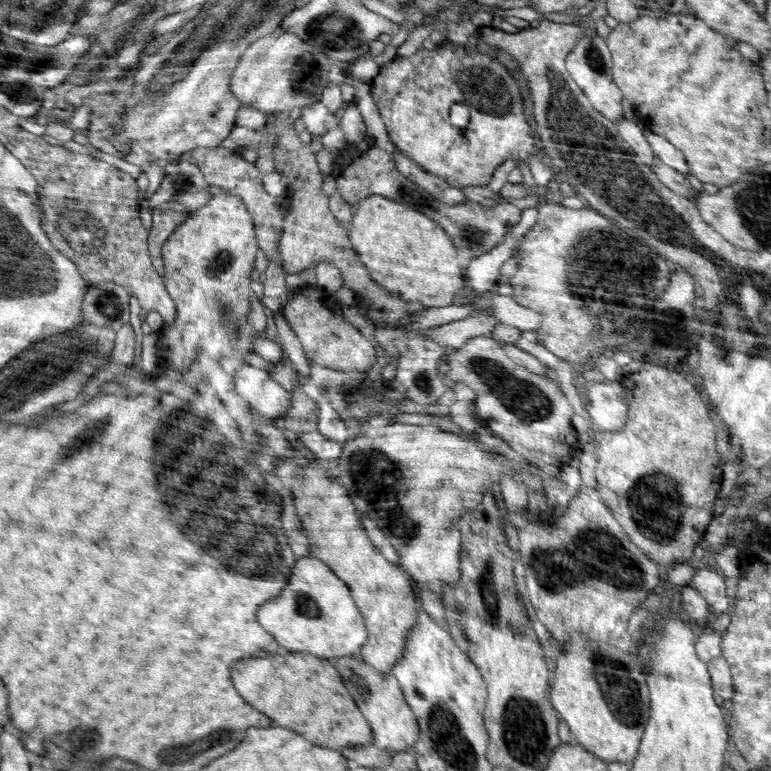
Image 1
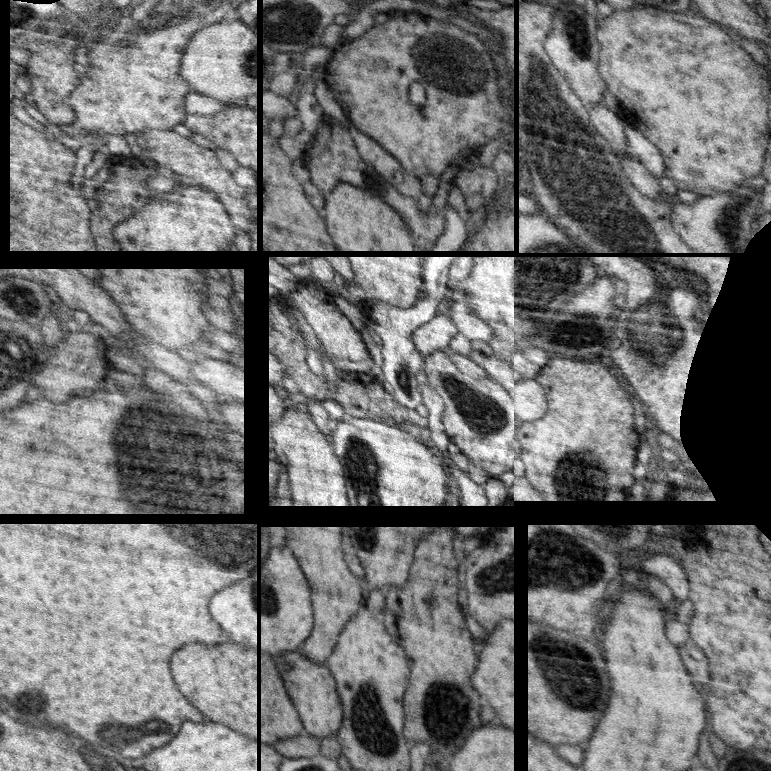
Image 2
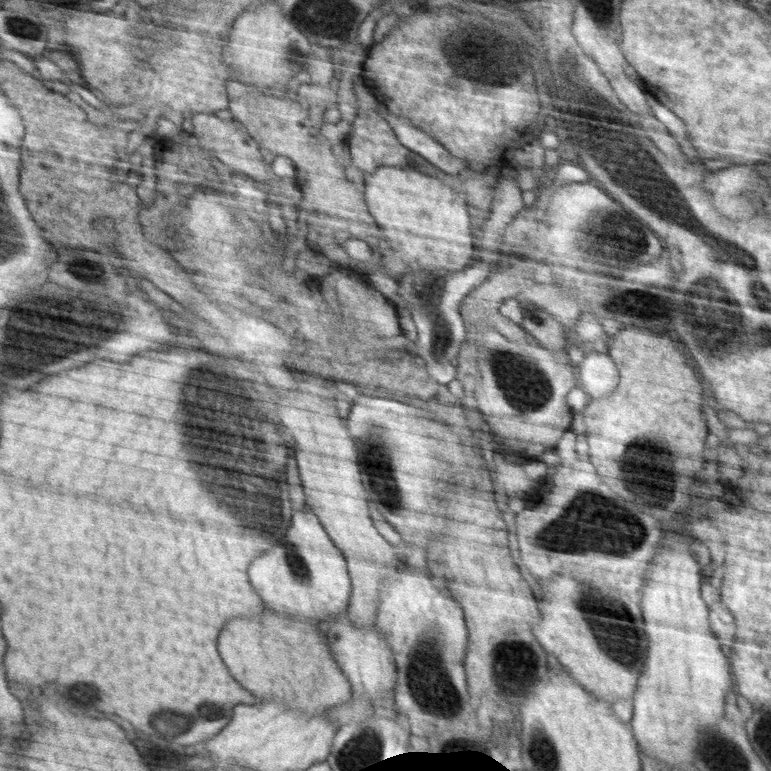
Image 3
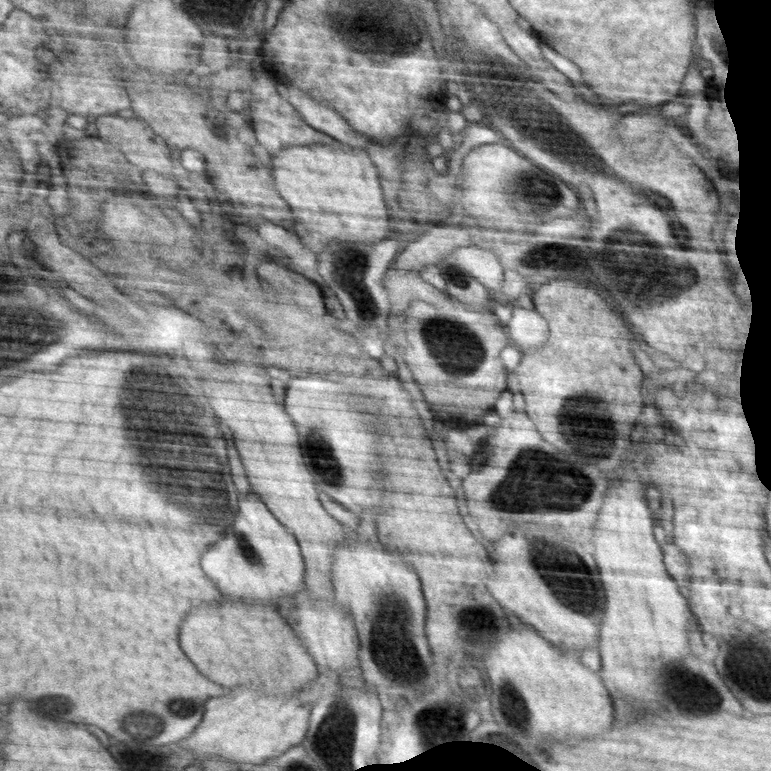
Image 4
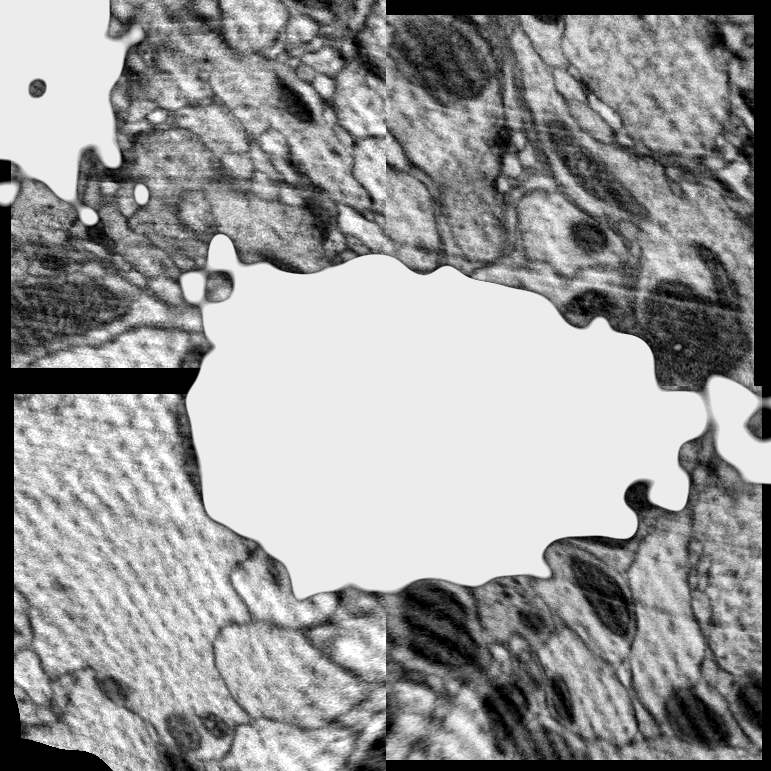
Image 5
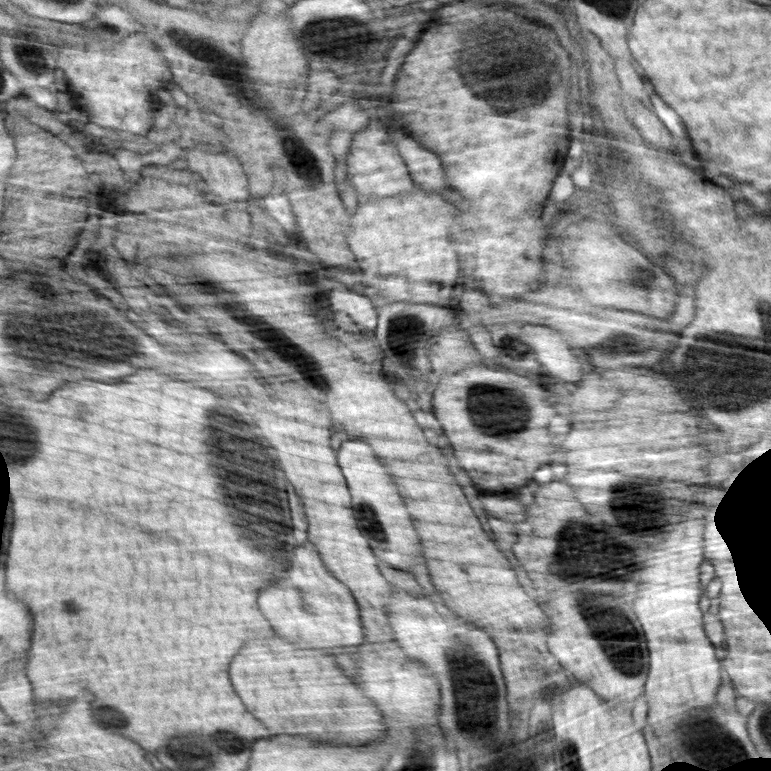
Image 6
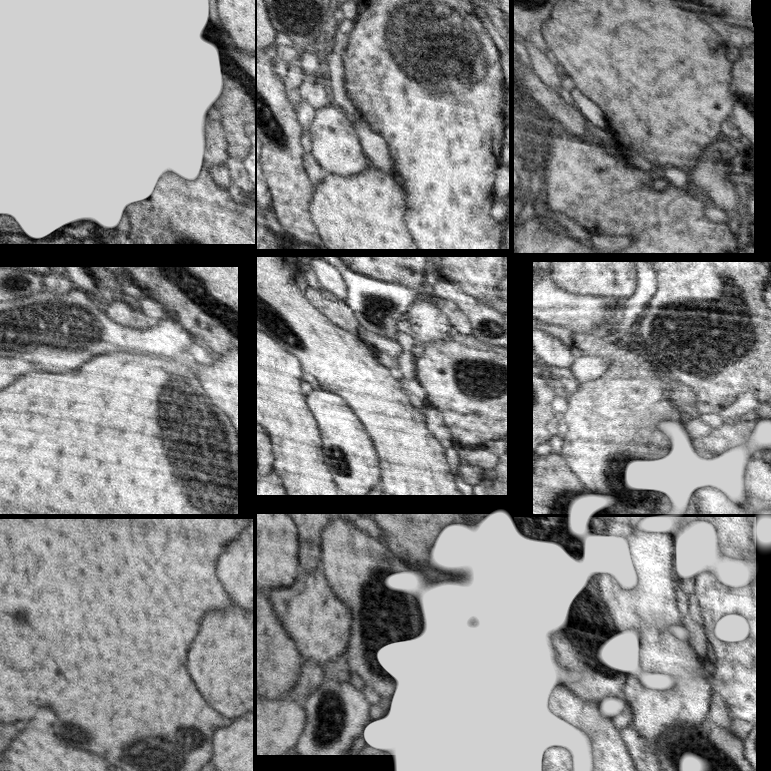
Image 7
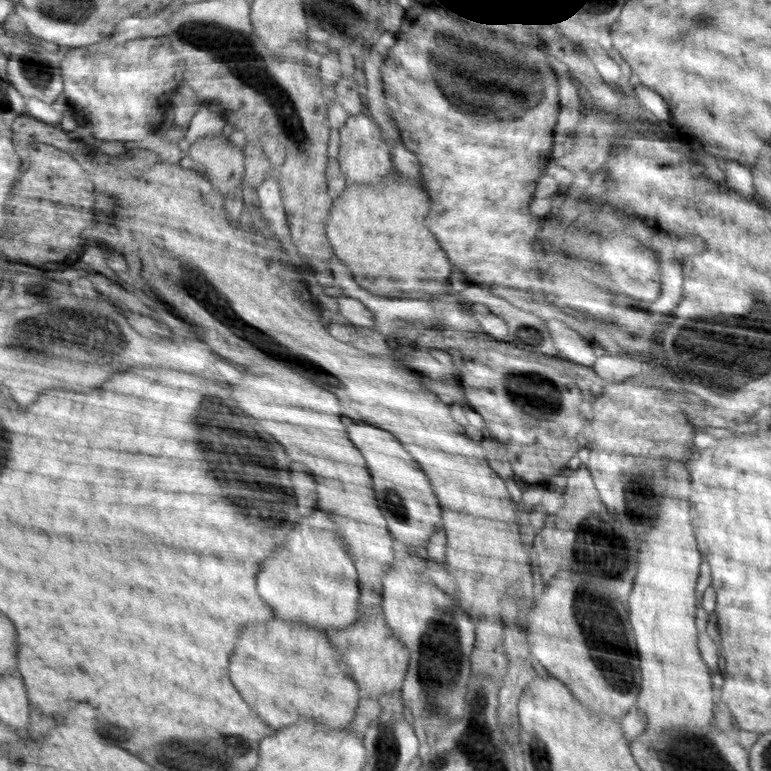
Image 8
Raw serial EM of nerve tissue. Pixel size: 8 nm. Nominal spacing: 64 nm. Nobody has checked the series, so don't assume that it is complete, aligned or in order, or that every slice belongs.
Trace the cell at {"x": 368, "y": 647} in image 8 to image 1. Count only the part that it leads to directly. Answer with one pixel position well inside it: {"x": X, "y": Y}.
{"x": 380, "y": 698}

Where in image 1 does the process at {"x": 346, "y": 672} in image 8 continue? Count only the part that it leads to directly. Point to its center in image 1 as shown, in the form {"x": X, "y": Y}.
{"x": 315, "y": 702}

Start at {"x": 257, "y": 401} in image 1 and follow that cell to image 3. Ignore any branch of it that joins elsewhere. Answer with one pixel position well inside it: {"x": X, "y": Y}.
{"x": 250, "y": 335}

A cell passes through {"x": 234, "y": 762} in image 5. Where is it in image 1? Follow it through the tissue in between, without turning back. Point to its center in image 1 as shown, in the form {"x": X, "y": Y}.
{"x": 277, "y": 766}

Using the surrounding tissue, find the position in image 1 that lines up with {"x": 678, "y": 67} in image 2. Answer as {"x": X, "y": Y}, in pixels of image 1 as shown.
{"x": 676, "y": 67}

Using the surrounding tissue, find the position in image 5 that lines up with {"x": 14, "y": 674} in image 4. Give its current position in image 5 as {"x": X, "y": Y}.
{"x": 81, "y": 652}

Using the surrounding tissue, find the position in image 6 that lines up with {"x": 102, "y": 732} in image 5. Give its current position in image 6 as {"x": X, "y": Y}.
{"x": 93, "y": 765}

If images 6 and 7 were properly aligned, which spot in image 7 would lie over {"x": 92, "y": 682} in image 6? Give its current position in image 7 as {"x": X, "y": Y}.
{"x": 52, "y": 701}

